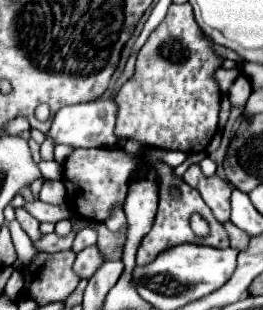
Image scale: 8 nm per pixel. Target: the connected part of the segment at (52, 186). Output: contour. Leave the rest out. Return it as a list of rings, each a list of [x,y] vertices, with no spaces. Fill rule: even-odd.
[[[44,181],[40,189],[40,201],[50,205],[62,205],[64,197],[66,197],[66,189],[62,181]]]

